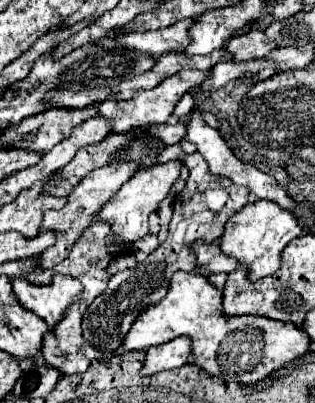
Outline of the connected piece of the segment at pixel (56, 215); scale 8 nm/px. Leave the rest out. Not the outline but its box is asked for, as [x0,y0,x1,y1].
[37,162,137,268]

